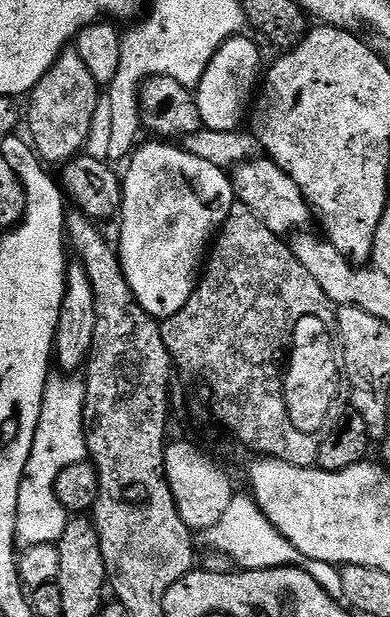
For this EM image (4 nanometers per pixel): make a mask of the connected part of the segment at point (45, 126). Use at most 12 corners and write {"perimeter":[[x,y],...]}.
{"perimeter":[[73,48],[31,91],[44,163],[84,153],[101,88]]}

